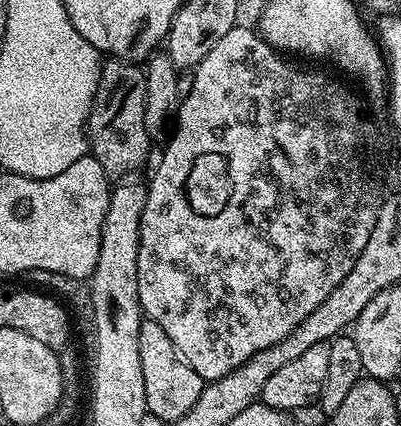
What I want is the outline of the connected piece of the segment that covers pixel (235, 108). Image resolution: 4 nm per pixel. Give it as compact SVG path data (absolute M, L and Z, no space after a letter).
M244 25L232 27L192 72L191 94L182 99L177 126L164 144L165 152L153 176L147 179L137 262L141 310L171 337L171 345L175 345L202 381L219 379L239 369L261 349L283 341L305 318L315 313L347 273L351 273L359 253L363 253L363 245L367 245L367 237L371 237L371 229L375 229L375 217L379 217L383 194L365 152L369 147L369 123L361 112L360 101L331 76L321 71L304 71L288 61L293 62L275 50L254 28L252 31Z

